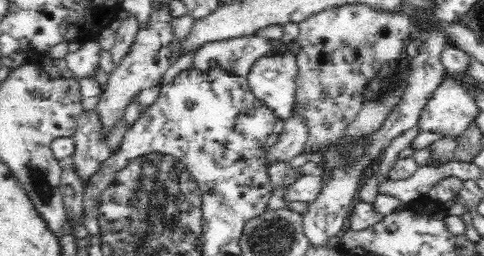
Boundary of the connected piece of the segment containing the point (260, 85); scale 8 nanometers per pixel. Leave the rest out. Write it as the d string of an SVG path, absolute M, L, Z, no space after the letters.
M287 23L283 29L283 43L279 46L277 53L260 57L251 66L250 72L246 76L248 77L252 92L256 95L257 99L265 103L268 109L271 109L273 114L277 116L277 119L284 119L286 122L295 115L295 111L298 111L296 108L298 65L296 54L289 47L292 47L293 43L298 43L301 32L299 32L299 25L297 23Z

